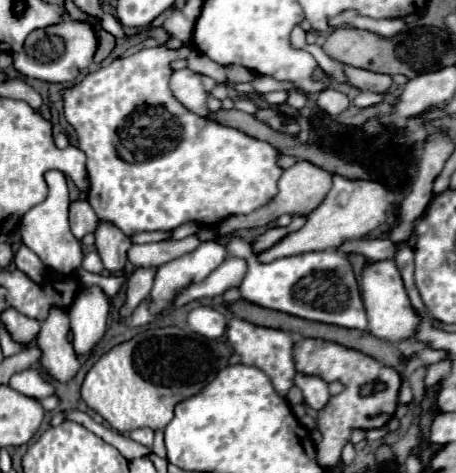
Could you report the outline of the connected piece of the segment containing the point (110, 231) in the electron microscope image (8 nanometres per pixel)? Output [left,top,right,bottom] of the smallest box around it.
[93,221,131,273]

